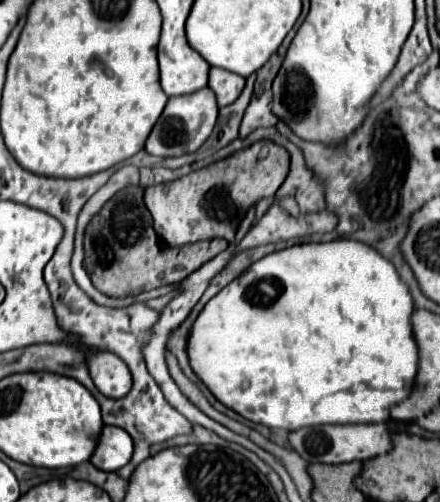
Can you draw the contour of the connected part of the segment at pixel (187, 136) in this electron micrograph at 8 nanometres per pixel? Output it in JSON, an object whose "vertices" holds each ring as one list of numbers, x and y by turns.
{"vertices":[[204,87,202,91,194,91,194,95,170,97,168,105,164,107,158,123,154,125,146,141,146,151,160,157,178,157,178,155,194,153,210,137,216,117,218,117,218,105,210,87]]}

